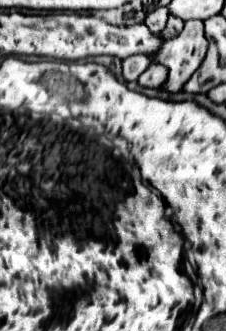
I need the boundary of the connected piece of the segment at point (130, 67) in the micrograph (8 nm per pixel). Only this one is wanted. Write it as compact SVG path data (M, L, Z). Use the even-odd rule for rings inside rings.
M144 54L130 56L122 61L122 75L127 82L136 81L139 74L149 66L149 58Z

